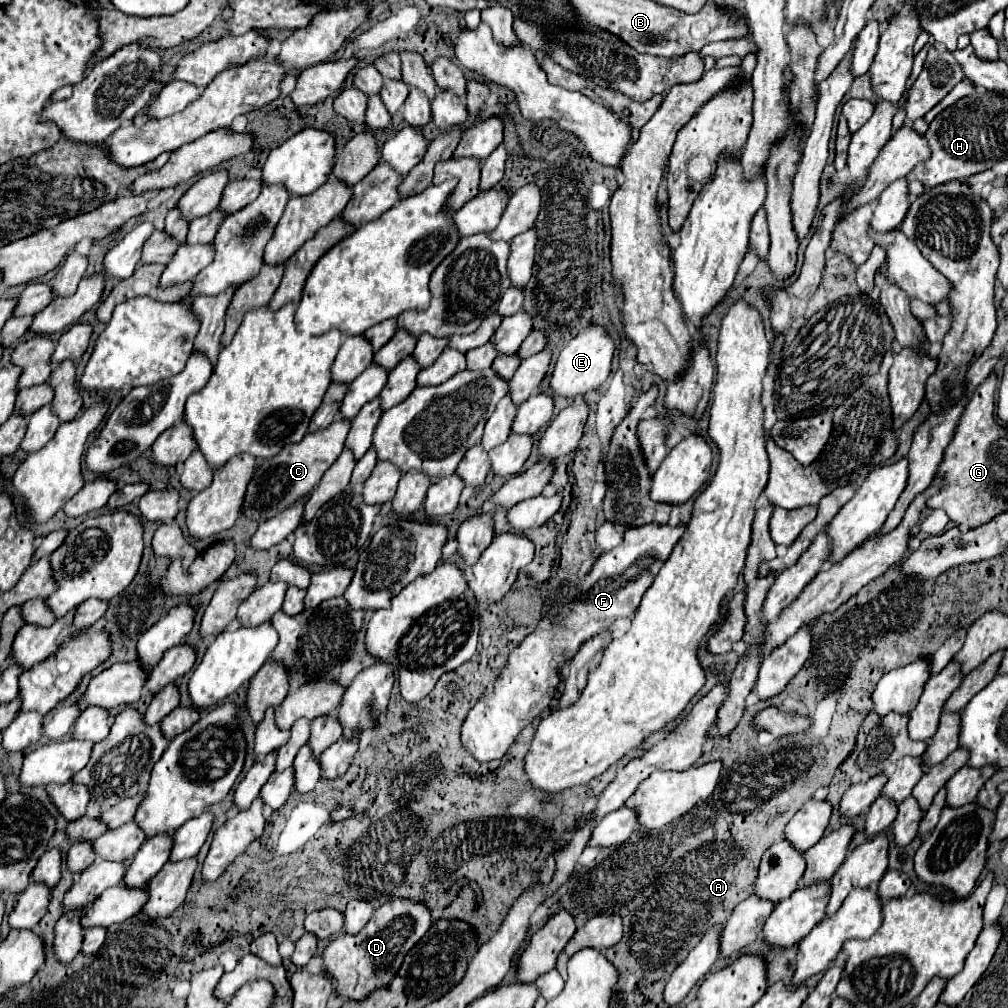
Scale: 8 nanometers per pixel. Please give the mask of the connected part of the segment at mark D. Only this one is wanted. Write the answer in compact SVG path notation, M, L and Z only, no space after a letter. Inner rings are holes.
M394 898L392 902L378 906L372 920L356 936L348 936L348 932L342 932L340 936L332 938L332 942L324 950L322 968L332 976L332 980L336 980L336 994L346 996L350 1000L362 1000L372 990L386 986L398 972L408 950L428 932L430 926L432 914L426 904L422 904L420 900L414 902L406 898ZM404 916L410 916L414 920L408 936L400 936L400 930L392 928L394 920L400 920Z

